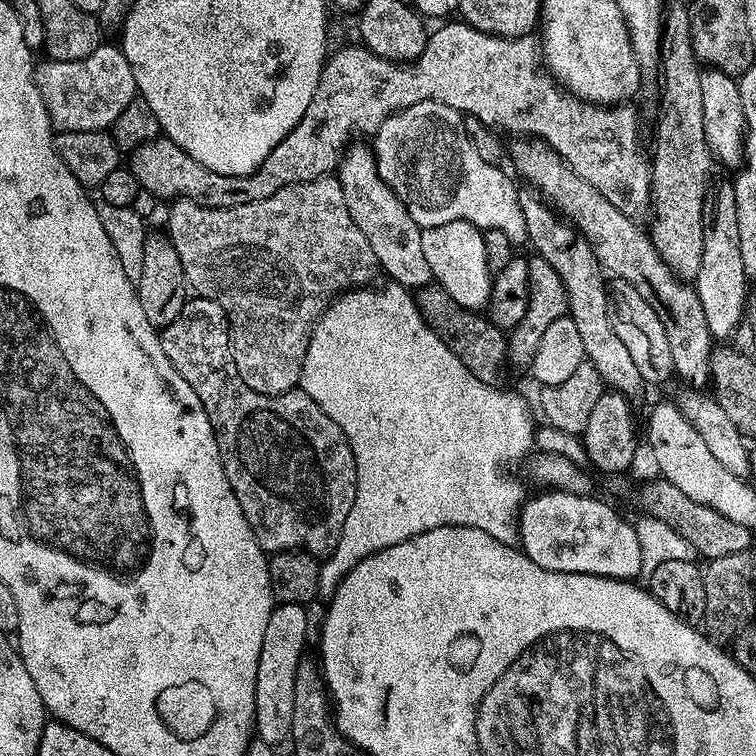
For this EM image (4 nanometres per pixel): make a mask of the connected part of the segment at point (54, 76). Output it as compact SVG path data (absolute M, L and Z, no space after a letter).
M104 42L100 47L94 49L85 60L49 59L48 64L42 65L41 68L39 65L35 69L36 85L40 87L40 93L46 102L46 110L52 119L53 129L60 132L81 132L82 130L98 132L111 129L115 125L118 114L122 114L122 110L128 103L137 99L138 96L138 92L136 92L137 69L135 72L134 69L128 68L130 60L125 53L124 56L118 49L111 48L108 42Z

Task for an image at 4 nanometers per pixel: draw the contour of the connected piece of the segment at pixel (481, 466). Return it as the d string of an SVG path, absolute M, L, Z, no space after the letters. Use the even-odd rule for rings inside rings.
M395 282L385 285L385 288L353 287L341 292L329 304L314 326L300 371L299 387L307 396L314 398L314 402L318 402L318 406L328 417L338 422L340 429L348 435L356 459L354 506L350 514L346 514L346 522L335 548L323 557L320 565L319 595L324 598L333 596L340 579L354 570L354 566L358 566L358 562L362 562L367 556L373 556L384 548L409 540L431 528L461 524L486 530L486 534L490 534L498 542L512 544L518 536L518 509L526 499L526 491L520 485L519 478L512 476L512 467L534 448L538 424L537 421L532 421L532 412L528 409L527 402L516 392L503 392L503 387L489 386L474 378L474 374L470 374L468 367L450 349L442 350L444 340L441 337L434 340L434 334L430 334L430 330L422 326L425 318L413 293ZM398 336L424 336L430 340L424 340L420 346L412 346L406 352L398 352ZM354 382L356 386L360 386L360 396L354 394ZM410 382L418 384L420 388L410 390ZM410 392L416 392L418 396L422 392L422 398L416 398L416 402L424 404L414 404L414 408L410 408L410 404L404 404L408 402L404 400L404 394ZM402 408L406 410L406 418L400 418ZM356 414L386 416L376 420L358 420ZM362 440L368 440L368 444L372 444L368 446L370 450L366 452L366 458ZM362 462L376 462L370 464L374 470L370 470L370 474L362 472ZM415 500L416 509L407 512L404 507Z

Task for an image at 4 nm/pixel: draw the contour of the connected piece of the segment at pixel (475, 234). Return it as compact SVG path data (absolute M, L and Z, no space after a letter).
M469 220L446 222L442 226L425 228L422 231L422 250L426 254L426 262L430 262L433 281L439 287L445 288L454 298L454 302L458 302L458 306L463 308L483 309L488 303L488 297L492 295L494 272L493 269L488 269L490 255L487 252L485 241L485 233L470 223Z

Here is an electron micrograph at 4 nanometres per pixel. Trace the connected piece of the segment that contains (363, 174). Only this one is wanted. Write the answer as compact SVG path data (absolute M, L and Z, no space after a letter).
M353 143L351 147L341 156L338 165L338 179L342 186L342 194L346 198L346 206L350 210L350 218L366 234L366 242L370 242L370 248L376 248L376 238L374 234L419 234L422 231L410 218L406 206L390 190L390 186L378 174L376 165L376 153L371 147L364 144Z

